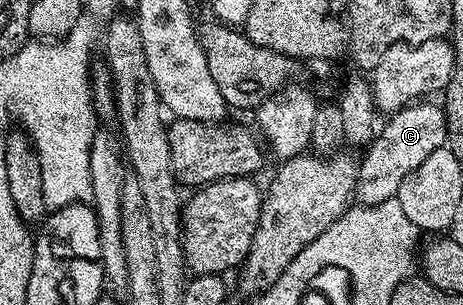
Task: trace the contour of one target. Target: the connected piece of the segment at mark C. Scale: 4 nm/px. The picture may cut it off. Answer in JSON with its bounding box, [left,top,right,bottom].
[355,100,447,207]

